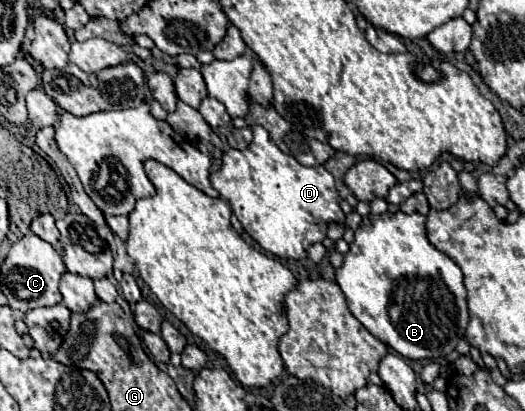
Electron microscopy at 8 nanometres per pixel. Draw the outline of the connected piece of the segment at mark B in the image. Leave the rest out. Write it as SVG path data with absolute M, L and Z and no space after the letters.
M382 213L366 215L356 229L356 237L350 243L350 251L344 255L344 263L336 269L336 283L340 285L350 313L386 347L406 359L442 359L452 353L458 341L464 337L468 325L466 289L462 283L460 267L430 245L426 237L426 217L420 213L406 215Z

